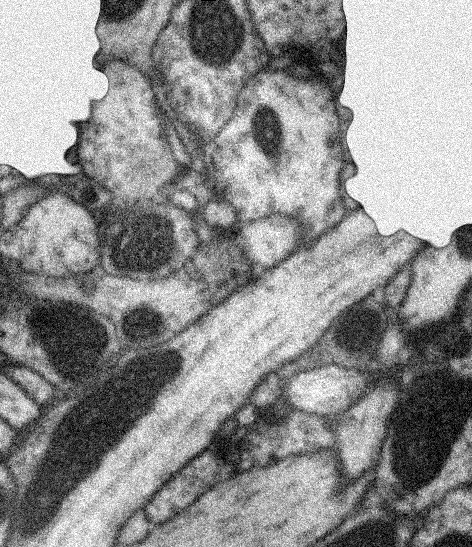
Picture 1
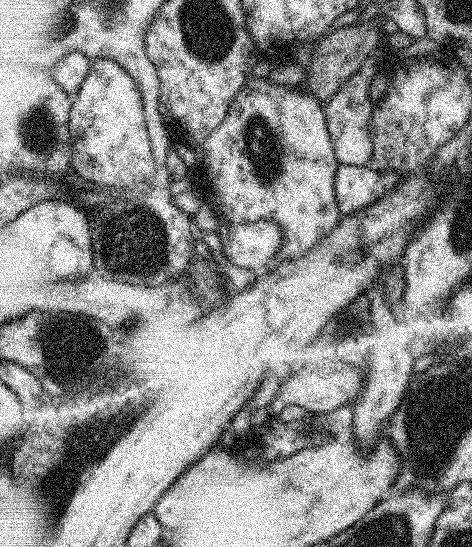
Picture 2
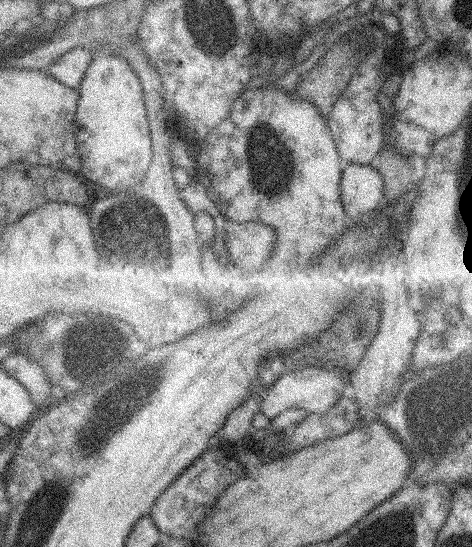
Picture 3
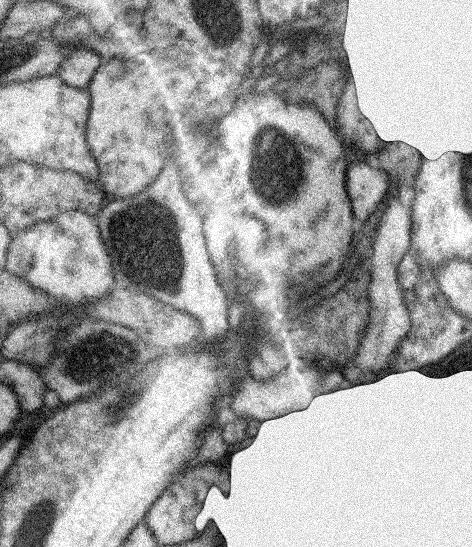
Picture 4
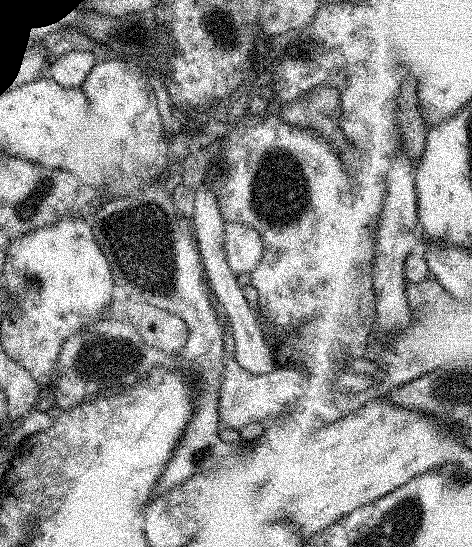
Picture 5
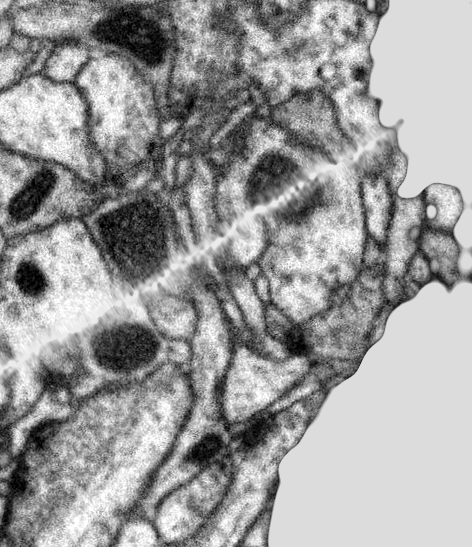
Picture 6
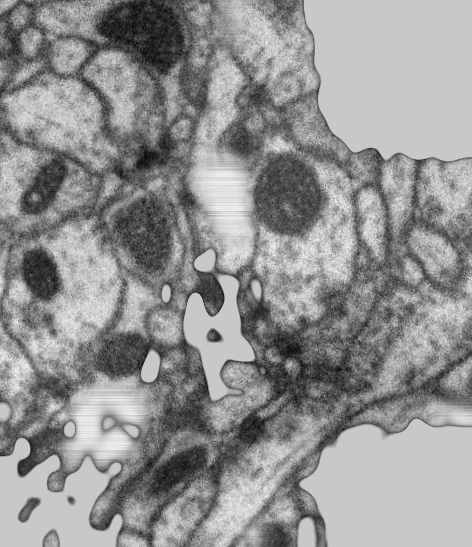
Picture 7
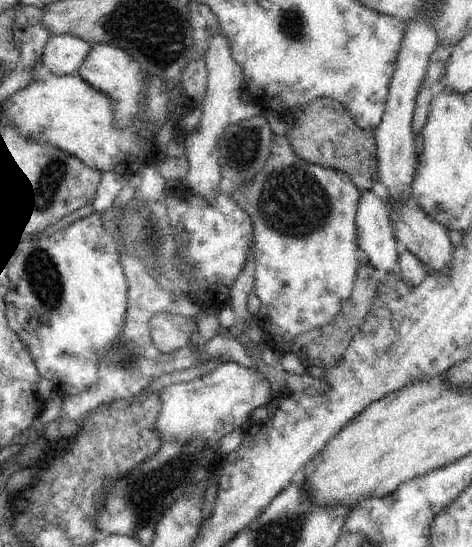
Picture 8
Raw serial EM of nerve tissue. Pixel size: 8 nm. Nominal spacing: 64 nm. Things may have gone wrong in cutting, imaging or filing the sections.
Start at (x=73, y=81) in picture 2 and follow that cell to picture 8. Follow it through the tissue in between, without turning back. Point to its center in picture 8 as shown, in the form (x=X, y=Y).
(x=63, y=54)

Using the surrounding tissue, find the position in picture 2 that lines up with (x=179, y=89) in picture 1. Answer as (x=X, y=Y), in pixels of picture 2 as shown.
(x=170, y=91)

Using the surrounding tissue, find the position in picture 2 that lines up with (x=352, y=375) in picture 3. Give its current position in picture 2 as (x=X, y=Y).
(x=355, y=372)

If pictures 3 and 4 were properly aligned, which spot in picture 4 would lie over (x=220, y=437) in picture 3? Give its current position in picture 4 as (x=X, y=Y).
(x=217, y=443)

